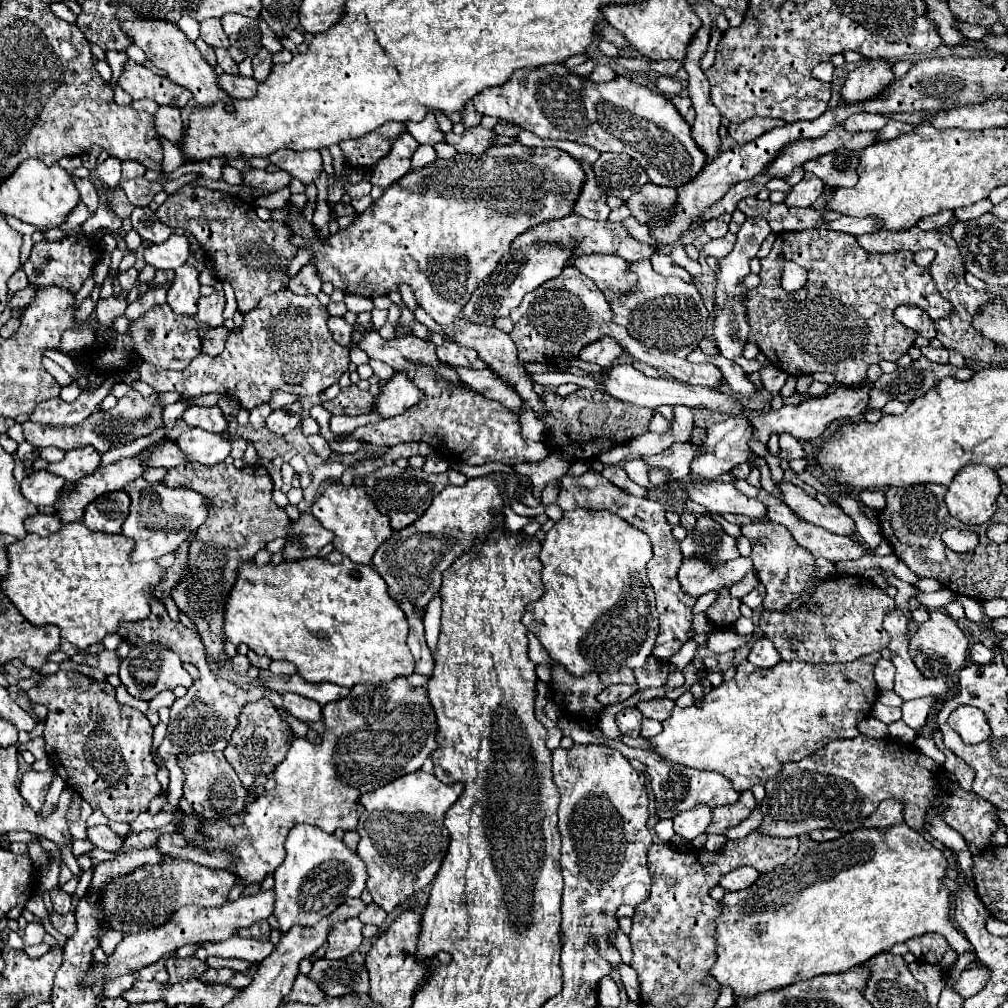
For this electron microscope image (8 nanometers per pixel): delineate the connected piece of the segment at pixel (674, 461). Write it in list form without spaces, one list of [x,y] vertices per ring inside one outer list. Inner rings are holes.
[[[687,441],[687,443],[673,443],[669,449],[665,449],[663,453],[659,455],[653,455],[647,461],[647,465],[655,465],[655,469],[669,469],[671,473],[671,479],[673,481],[679,481],[679,479],[687,479],[691,475],[691,461],[695,457],[701,455],[701,447],[703,445],[697,445],[693,441]]]

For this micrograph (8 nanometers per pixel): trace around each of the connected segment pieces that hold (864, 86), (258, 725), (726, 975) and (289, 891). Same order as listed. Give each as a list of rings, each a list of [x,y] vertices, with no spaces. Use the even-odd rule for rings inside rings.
[[[867,59],[847,75],[847,81],[841,89],[841,103],[853,105],[875,99],[891,85],[891,81],[895,81],[891,63],[883,59]]]
[[[261,699],[257,703],[247,703],[243,707],[243,713],[239,715],[239,725],[223,753],[225,753],[227,761],[231,763],[231,767],[235,769],[235,773],[239,775],[245,789],[249,789],[259,775],[269,773],[273,769],[273,765],[283,761],[287,747],[291,743],[291,739],[287,739],[287,733],[289,733],[287,721],[283,721],[279,717],[279,713],[275,711],[275,707],[269,699]]]
[[[899,823],[899,825],[887,827],[887,829],[857,829],[857,831],[845,833],[843,837],[839,837],[835,841],[823,841],[823,843],[815,843],[809,839],[803,843],[803,847],[799,847],[799,851],[791,859],[787,859],[785,865],[779,865],[779,869],[775,869],[771,873],[763,873],[759,877],[759,881],[755,885],[751,885],[749,889],[731,891],[723,897],[725,909],[717,921],[717,935],[715,935],[717,937],[717,951],[715,951],[717,961],[711,969],[711,973],[713,973],[713,977],[717,977],[721,987],[729,985],[729,987],[733,987],[735,995],[749,997],[749,995],[755,995],[761,991],[779,989],[779,987],[785,987],[785,985],[791,985],[791,983],[797,983],[803,979],[811,979],[815,975],[847,971],[851,967],[861,965],[861,961],[867,961],[867,957],[873,957],[875,953],[889,951],[897,943],[905,943],[907,939],[921,937],[925,933],[939,933],[939,935],[947,937],[947,941],[951,941],[951,947],[959,955],[963,955],[967,949],[971,949],[971,943],[965,939],[963,933],[959,933],[951,925],[951,919],[949,919],[949,905],[951,905],[949,895],[951,893],[949,893],[947,885],[943,883],[943,879],[947,877],[947,869],[949,869],[949,863],[947,863],[943,851],[939,851],[929,841],[925,841],[925,837],[919,831],[911,829],[907,823]]]
[[[295,825],[285,841],[287,857],[285,861],[275,869],[275,917],[283,931],[289,931],[293,925],[305,925],[311,927],[319,923],[321,917],[331,915],[345,899],[349,897],[361,897],[365,883],[367,883],[367,867],[365,861],[357,855],[357,851],[351,851],[343,839],[339,839],[335,833],[327,835],[315,825]]]

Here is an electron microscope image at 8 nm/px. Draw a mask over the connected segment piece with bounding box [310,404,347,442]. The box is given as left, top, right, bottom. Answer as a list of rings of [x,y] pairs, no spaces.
[[[322,405],[313,406],[310,410],[310,416],[314,418],[320,425],[319,433],[327,442],[337,441],[337,439],[346,439],[347,435],[339,436],[337,434],[333,434],[333,432],[329,428],[329,421],[332,415],[326,411]]]

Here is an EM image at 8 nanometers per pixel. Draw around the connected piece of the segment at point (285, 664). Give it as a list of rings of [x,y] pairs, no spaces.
[[[277,659],[277,661],[271,661],[269,671],[271,671],[273,675],[291,675],[291,673],[297,671],[297,667],[295,667],[291,661],[281,661],[281,659]]]

